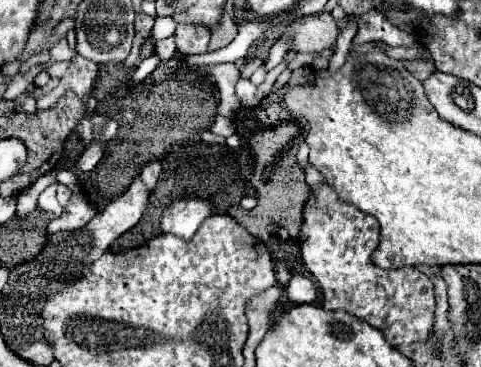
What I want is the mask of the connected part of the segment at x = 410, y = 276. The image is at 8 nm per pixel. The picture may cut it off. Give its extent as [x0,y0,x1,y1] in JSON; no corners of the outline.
[299,186,435,346]

